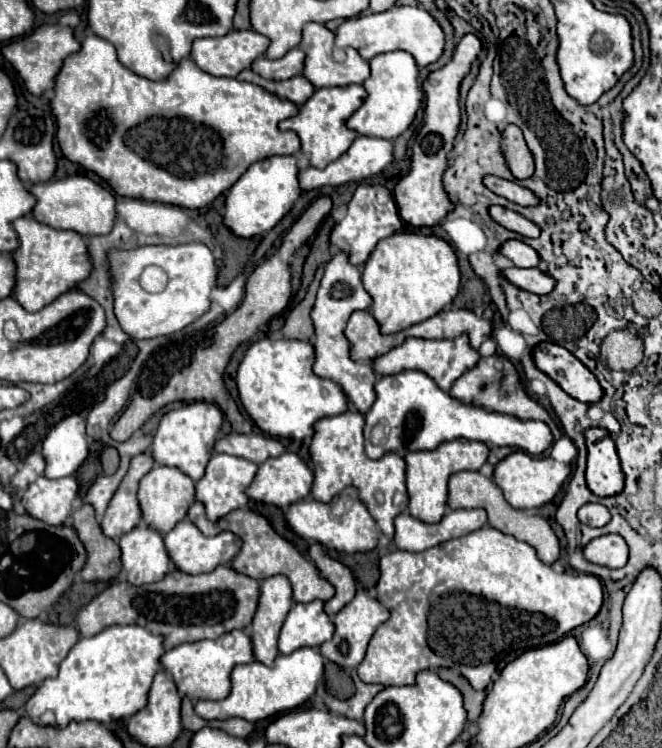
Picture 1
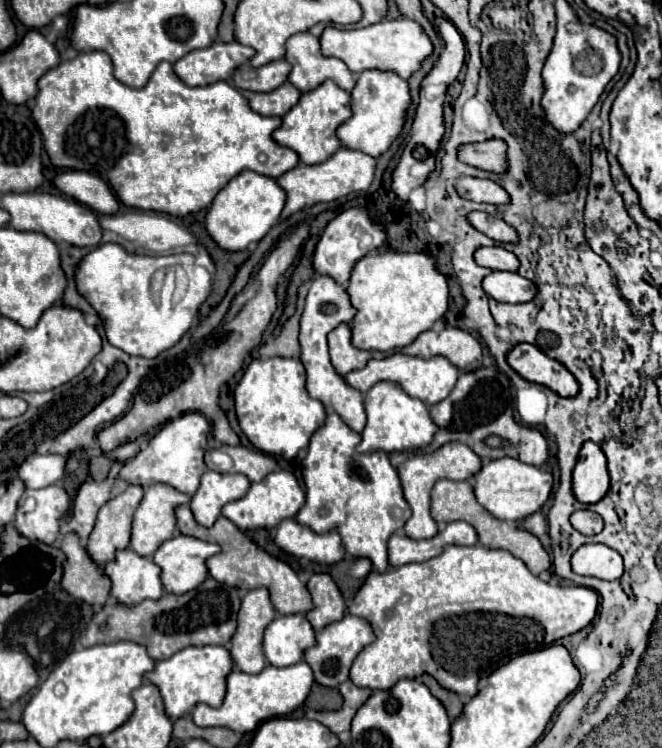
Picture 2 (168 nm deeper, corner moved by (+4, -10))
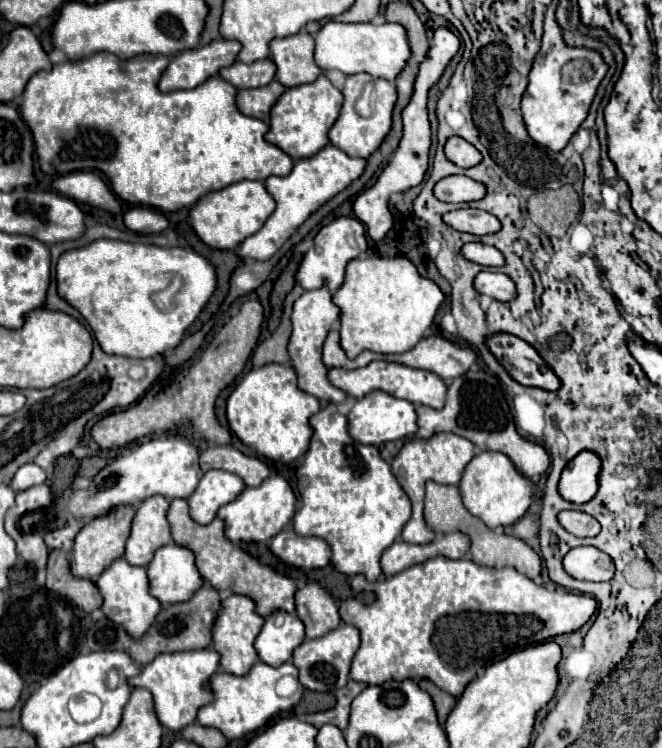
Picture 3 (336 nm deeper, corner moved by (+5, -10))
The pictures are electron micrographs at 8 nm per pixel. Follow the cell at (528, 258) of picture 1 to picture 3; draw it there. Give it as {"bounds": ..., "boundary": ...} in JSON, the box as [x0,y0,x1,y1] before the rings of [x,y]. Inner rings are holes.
{"bounds":[462,243,504,267],"boundary":[[[466,243],[462,247],[462,253],[468,261],[478,263],[478,265],[486,265],[486,267],[502,267],[504,265],[504,255],[492,245]]]}

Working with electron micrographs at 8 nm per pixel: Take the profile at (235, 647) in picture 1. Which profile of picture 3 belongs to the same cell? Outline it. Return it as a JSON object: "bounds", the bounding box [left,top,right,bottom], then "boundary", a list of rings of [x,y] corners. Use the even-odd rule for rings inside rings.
{"bounds":[128,649,220,731],"boundary":[[[210,649],[196,651],[178,651],[178,653],[162,653],[152,663],[148,663],[140,675],[128,679],[132,687],[144,687],[154,697],[154,709],[160,723],[172,731],[180,731],[182,727],[196,721],[196,711],[208,703],[212,703],[214,693],[210,689],[210,677],[220,667],[220,653]]]}

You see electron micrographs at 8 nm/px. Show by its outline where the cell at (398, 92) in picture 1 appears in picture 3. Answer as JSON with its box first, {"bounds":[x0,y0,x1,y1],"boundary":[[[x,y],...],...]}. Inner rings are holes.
{"bounds":[328,73,396,159],"boundary":[[[356,73],[356,75],[348,75],[346,77],[346,85],[342,89],[344,93],[344,105],[340,111],[340,117],[336,119],[336,123],[332,125],[328,137],[330,143],[336,145],[338,149],[342,149],[344,153],[348,153],[350,157],[364,157],[368,159],[384,141],[384,137],[388,135],[390,127],[392,127],[392,109],[396,103],[396,87],[394,83],[386,81],[386,79],[376,79],[368,73]],[[368,97],[368,113],[360,115],[360,99]]]}

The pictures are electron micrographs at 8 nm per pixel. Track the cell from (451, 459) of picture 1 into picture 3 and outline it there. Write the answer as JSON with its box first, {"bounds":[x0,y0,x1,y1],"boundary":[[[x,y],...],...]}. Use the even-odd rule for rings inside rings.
{"bounds":[392,433,474,543],"boundary":[[[436,433],[432,435],[428,441],[408,441],[402,451],[398,453],[398,459],[394,457],[392,461],[392,473],[398,473],[398,483],[400,487],[406,491],[406,495],[412,501],[412,517],[406,523],[404,531],[402,531],[402,539],[406,543],[430,543],[436,535],[432,529],[428,529],[424,515],[422,515],[422,507],[424,507],[424,485],[428,479],[436,481],[436,483],[444,483],[444,485],[456,485],[460,481],[460,475],[464,473],[464,467],[474,459],[474,445],[464,439],[458,437],[454,433]]]}

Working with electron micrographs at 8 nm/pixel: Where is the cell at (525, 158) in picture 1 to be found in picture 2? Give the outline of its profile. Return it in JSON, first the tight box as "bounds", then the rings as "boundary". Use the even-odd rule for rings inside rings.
{"bounds":[457,139,505,171],"boundary":[[[489,139],[483,143],[469,143],[457,149],[457,159],[483,169],[483,171],[503,171],[505,169],[505,143]]]}

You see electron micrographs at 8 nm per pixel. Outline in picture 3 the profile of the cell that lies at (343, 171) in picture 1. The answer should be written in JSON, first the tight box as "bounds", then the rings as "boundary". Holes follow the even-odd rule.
{"bounds":[238,145,366,261],"boundary":[[[326,145],[314,157],[298,161],[294,165],[292,173],[288,173],[284,177],[276,177],[276,175],[268,177],[264,181],[264,185],[266,185],[268,193],[274,197],[276,209],[268,217],[264,227],[240,245],[238,255],[242,259],[260,259],[260,261],[270,259],[280,249],[280,245],[310,217],[310,213],[314,213],[328,199],[332,199],[334,195],[344,191],[352,181],[356,181],[364,173],[364,169],[366,169],[366,159],[350,157],[334,145]]]}

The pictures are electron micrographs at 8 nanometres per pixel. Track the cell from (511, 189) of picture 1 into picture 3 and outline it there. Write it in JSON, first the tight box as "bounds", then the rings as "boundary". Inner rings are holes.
{"bounds":[434,175,484,203],"boundary":[[[450,175],[436,183],[434,195],[446,203],[470,203],[484,197],[484,183],[476,183],[466,175]]]}

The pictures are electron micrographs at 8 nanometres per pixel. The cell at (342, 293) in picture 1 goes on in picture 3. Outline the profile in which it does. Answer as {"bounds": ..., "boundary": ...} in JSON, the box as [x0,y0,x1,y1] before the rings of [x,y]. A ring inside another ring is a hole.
{"bounds":[288,287,348,403],"boundary":[[[328,287],[304,291],[294,303],[292,335],[290,335],[290,343],[288,343],[288,353],[290,353],[290,359],[292,359],[292,367],[298,373],[298,387],[302,391],[314,395],[316,399],[328,401],[328,403],[344,403],[348,399],[348,395],[344,391],[340,391],[338,387],[334,387],[330,383],[328,369],[322,363],[324,339],[326,339],[328,331],[332,329],[332,325],[338,319],[340,319],[340,309],[332,303],[332,293],[328,291]]]}

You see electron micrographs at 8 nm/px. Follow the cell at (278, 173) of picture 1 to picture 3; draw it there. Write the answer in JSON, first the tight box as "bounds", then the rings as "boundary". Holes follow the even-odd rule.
{"bounds":[190,181,276,249],"boundary":[[[238,181],[220,191],[212,191],[204,195],[190,209],[190,221],[198,237],[212,249],[238,249],[244,239],[260,231],[260,227],[272,215],[274,207],[276,201],[266,191],[262,181]]]}

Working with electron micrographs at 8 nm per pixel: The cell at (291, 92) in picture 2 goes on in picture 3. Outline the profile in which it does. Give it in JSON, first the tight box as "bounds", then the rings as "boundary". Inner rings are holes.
{"bounds":[236,79,284,123],"boundary":[[[276,79],[264,87],[258,89],[244,89],[238,91],[236,95],[236,105],[244,115],[262,119],[268,123],[268,115],[272,111],[272,107],[276,105],[276,99],[284,93],[284,85],[278,83]]]}

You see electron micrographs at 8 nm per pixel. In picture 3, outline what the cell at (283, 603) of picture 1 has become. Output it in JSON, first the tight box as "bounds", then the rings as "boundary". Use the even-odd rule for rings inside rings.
{"bounds":[212,595,264,675],"boundary":[[[230,595],[222,601],[222,611],[214,623],[214,639],[212,647],[222,655],[220,667],[232,675],[246,675],[252,669],[252,663],[258,661],[258,653],[254,649],[254,639],[264,625],[264,617],[256,613],[256,603],[244,595]]]}

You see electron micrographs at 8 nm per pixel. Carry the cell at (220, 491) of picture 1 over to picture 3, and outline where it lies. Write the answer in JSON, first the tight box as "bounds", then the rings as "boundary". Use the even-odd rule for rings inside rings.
{"bounds":[188,469,244,525],"boundary":[[[220,469],[206,471],[196,491],[188,499],[190,517],[200,525],[212,523],[212,519],[216,517],[216,511],[222,505],[236,499],[242,489],[244,489],[244,481],[238,475],[220,471]]]}

